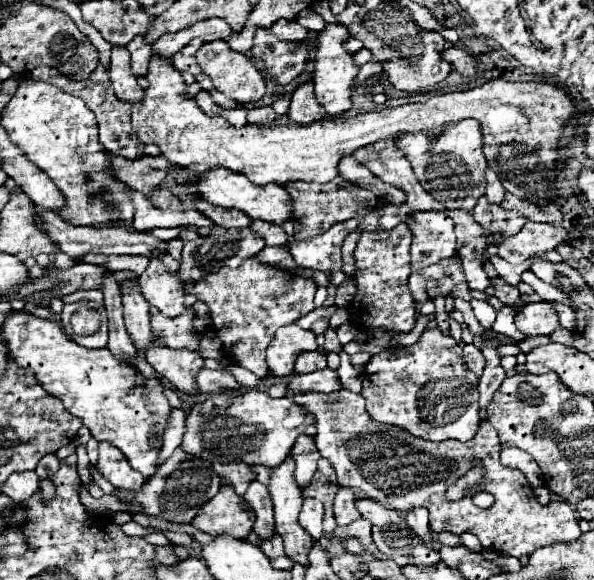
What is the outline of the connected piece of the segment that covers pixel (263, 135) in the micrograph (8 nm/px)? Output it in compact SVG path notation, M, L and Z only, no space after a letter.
M152 56L150 60L150 72L146 76L150 82L150 88L146 90L146 96L142 102L136 102L132 106L132 128L136 130L138 142L140 144L156 144L162 152L162 156L172 164L172 166L182 166L192 170L194 174L204 174L212 168L228 168L240 174L246 174L254 184L284 184L284 182L330 182L332 178L338 176L338 162L344 156L354 154L358 148L364 148L368 144L374 144L378 140L386 138L398 138L404 132L426 132L430 140L434 140L442 130L450 124L456 124L466 118L474 118L482 126L482 152L486 160L492 164L490 168L496 170L502 182L504 190L522 198L536 202L540 206L550 204L548 198L536 198L536 194L552 194L552 184L556 180L556 156L558 156L558 138L564 130L564 124L570 120L574 106L570 98L566 96L564 88L544 84L544 82L506 82L502 78L490 80L478 88L466 90L466 92L450 92L450 94L440 94L432 96L426 102L420 104L404 104L398 108L384 108L380 112L368 112L368 114L358 114L354 118L342 118L342 120L320 120L308 126L250 126L246 124L244 128L234 128L220 116L208 116L204 114L194 98L184 98L182 90L186 88L182 74L174 70L170 60Z

